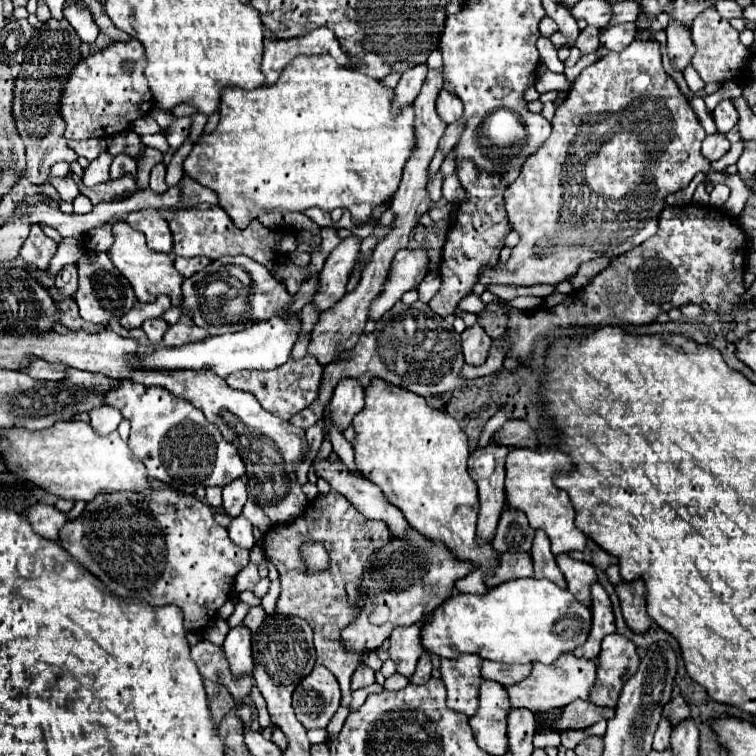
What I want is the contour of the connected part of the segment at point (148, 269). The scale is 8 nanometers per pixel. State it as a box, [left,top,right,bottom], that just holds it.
[109,221,183,305]

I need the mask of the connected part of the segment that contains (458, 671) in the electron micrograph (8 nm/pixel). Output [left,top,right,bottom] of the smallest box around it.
[441,655,479,715]

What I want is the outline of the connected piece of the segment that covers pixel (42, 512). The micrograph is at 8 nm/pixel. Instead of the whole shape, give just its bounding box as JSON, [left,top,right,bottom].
[27,505,69,541]

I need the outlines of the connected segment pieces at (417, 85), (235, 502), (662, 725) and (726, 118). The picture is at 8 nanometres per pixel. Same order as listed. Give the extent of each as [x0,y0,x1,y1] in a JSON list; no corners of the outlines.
[[395,63,427,107],[223,479,247,517],[653,717,673,751],[713,99,739,133]]

